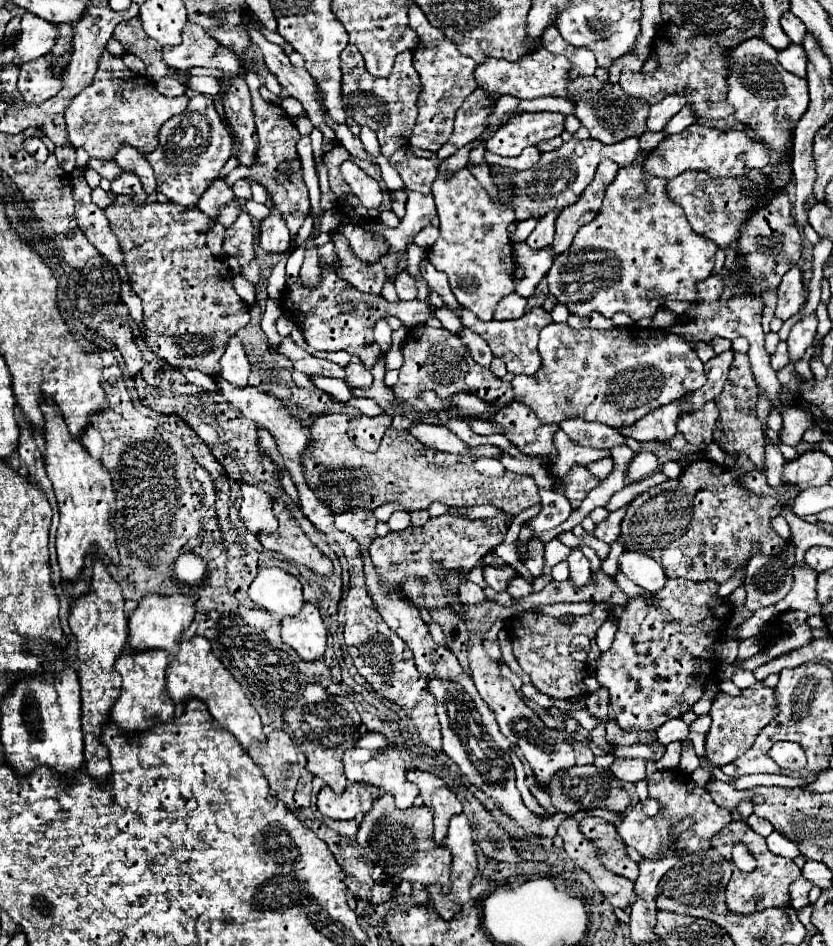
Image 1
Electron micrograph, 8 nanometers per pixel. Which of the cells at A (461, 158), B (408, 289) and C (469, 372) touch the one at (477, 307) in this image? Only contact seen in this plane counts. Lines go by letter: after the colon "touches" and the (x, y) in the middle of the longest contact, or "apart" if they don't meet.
A: touches (453, 172)
B: apart
C: apart

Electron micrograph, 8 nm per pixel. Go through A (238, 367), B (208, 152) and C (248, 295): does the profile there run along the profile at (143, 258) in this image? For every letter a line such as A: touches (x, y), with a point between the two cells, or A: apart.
A: touches (222, 354)
B: touches (182, 205)
C: touches (237, 293)

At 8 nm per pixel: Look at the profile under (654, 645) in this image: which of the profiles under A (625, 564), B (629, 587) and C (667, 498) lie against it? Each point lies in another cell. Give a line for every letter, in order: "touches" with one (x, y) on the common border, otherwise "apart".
A: touches (661, 588)
B: touches (643, 598)
C: touches (693, 581)

